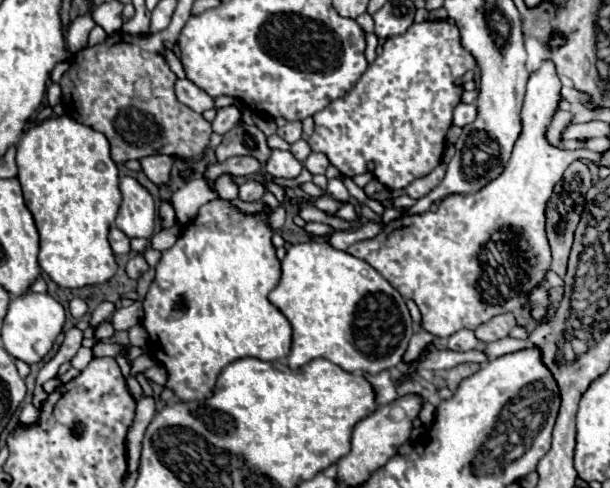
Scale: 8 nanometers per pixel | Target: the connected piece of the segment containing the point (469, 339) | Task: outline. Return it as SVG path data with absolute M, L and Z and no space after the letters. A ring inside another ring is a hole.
M458 330L456 334L452 334L448 338L446 346L450 350L456 350L456 352L468 352L468 350L476 350L480 346L480 342L476 340L472 330Z

